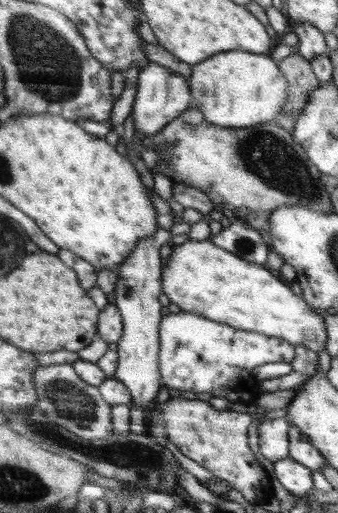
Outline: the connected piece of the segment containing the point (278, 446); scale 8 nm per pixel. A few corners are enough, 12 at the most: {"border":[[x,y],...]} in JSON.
{"border":[[289,422],[258,426],[260,454],[268,460],[289,456]]}

